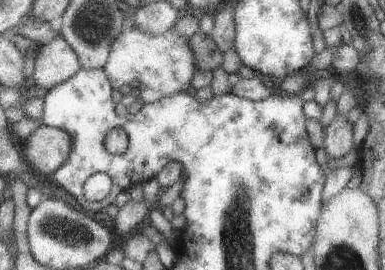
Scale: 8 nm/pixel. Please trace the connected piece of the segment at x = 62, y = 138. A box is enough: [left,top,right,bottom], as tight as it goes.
[20,124,72,176]

